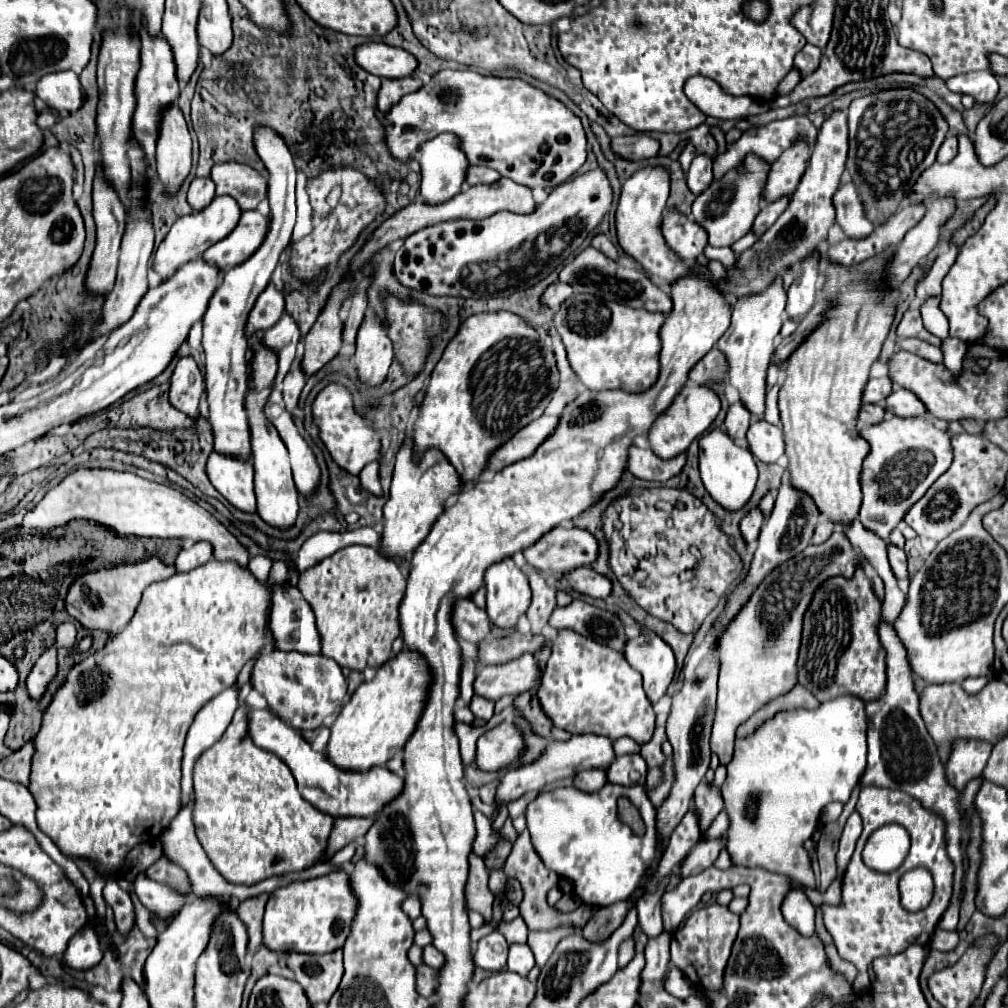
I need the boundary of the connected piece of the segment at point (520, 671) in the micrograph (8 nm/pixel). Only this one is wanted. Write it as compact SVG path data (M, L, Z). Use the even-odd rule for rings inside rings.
M523 654L511 662L483 666L475 674L473 690L487 700L499 700L505 694L521 694L537 686L539 670L533 654Z

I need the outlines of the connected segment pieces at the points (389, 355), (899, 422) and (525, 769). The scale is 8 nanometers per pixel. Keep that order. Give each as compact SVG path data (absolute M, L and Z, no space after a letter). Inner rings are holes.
M377 316L363 320L357 334L357 352L353 356L357 376L367 386L379 386L387 378L393 362L393 346Z
M893 418L859 430L871 446L861 470L861 522L881 538L889 538L891 530L905 518L907 510L929 490L929 486L949 468L951 444L943 430L927 424L923 418Z
M581 734L581 736L571 736L571 740L567 740L567 742L549 742L545 752L535 762L511 768L501 778L501 784L497 788L497 806L501 802L511 802L511 800L523 796L529 790L541 792L543 786L547 786L547 784L551 784L555 780L563 780L563 778L575 776L575 774L579 774L583 770L607 768L613 758L615 758L615 754L613 754L613 748L611 748L611 740L603 738L603 736Z

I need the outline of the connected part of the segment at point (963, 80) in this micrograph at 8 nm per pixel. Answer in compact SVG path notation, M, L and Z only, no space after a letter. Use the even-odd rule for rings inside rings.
M975 72L975 74L961 74L961 76L953 76L951 80L947 80L947 86L951 88L951 82L955 86L955 90L963 92L963 94L971 94L977 104L983 102L993 102L997 92L999 92L999 84L995 78L991 78L991 74L987 72Z

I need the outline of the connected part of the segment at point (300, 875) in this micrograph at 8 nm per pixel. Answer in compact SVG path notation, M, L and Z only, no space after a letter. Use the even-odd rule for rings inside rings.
M191 802L185 806L185 810L181 810L181 812L177 814L177 818L173 818L171 826L159 836L159 842L161 842L161 846L163 846L163 856L167 856L173 864L179 864L179 866L187 872L187 876L191 878L193 896L195 896L195 898L197 898L197 896L209 896L209 894L213 894L213 896L221 896L221 894L223 894L223 896L235 896L235 898L239 898L239 900L245 900L245 898L257 896L257 894L261 894L261 892L271 892L271 890L275 890L275 888L279 888L279 886L283 886L283 884L289 884L291 880L308 880L342 868L341 866L333 866L330 862L326 862L319 863L301 872L293 872L287 874L287 876L263 880L263 882L259 882L259 884L255 884L255 886L251 886L251 888L249 888L249 886L229 884L225 878L219 878L217 870L213 868L213 864L209 862L209 858L207 858L205 852L201 850L199 840L195 838L195 830L193 830L193 822L191 822Z

